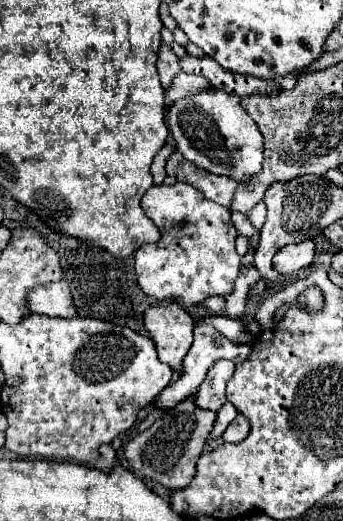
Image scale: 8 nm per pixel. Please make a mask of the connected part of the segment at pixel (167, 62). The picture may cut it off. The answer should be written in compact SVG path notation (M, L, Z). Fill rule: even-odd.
M162 43L162 47L160 47L160 53L158 53L158 73L160 73L160 83L162 83L162 87L164 89L168 89L168 83L172 83L172 79L178 75L178 73L182 73L182 67L180 67L180 59L176 57L176 53L170 49L170 47L166 47L164 43Z

